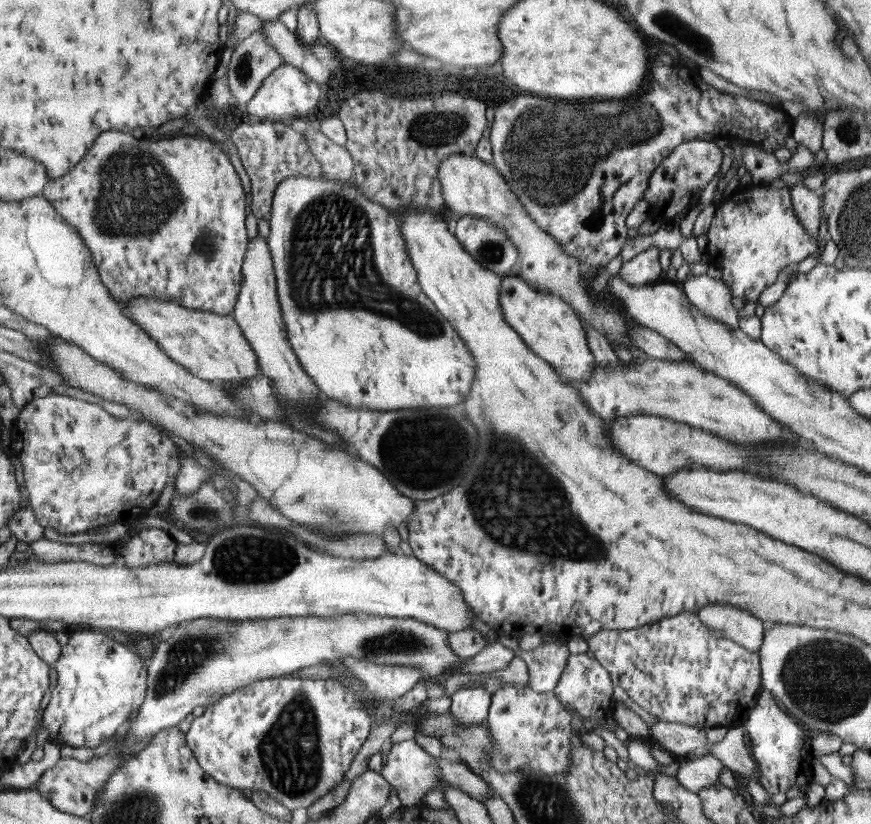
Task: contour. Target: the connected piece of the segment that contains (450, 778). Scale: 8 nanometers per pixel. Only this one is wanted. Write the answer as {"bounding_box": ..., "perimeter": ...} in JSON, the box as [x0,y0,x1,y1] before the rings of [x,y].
{"bounding_box":[380,739,494,806],"perimeter":[[[415,739],[390,744],[388,752],[385,753],[386,762],[382,765],[380,774],[387,778],[387,782],[397,792],[397,798],[401,806],[417,806],[421,804],[424,794],[428,790],[440,790],[442,785],[468,793],[480,802],[494,795],[491,786],[482,777],[472,773],[472,770],[464,763],[446,758],[433,757],[426,749],[422,748]]]}

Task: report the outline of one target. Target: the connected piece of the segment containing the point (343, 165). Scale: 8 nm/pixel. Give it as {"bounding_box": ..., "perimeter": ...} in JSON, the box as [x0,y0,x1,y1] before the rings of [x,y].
{"bounding_box":[304,127,354,182],"perimeter":[[[308,127],[304,131],[307,144],[323,166],[327,178],[348,182],[354,178],[354,162],[348,149],[330,140],[319,128]]]}

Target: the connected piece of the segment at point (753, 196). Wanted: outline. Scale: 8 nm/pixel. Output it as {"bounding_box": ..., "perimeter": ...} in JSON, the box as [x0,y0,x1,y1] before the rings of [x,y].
{"bounding_box":[706,186,820,302],"perimeter":[[[749,186],[737,189],[713,214],[712,225],[708,237],[706,254],[717,268],[722,270],[722,280],[731,288],[734,298],[742,298],[744,302],[757,301],[763,291],[776,282],[779,273],[785,266],[796,266],[808,256],[816,254],[820,236],[808,236],[798,215],[793,209],[790,188],[774,188],[770,186]]]}

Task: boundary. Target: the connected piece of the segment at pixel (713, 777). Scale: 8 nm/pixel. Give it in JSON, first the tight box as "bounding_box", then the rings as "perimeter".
{"bounding_box":[674,753,725,793],"perimeter":[[[716,753],[706,754],[701,758],[690,757],[690,761],[684,762],[680,765],[678,775],[676,775],[674,778],[678,780],[678,784],[683,786],[684,789],[697,793],[699,790],[718,783],[720,773],[724,767],[725,764],[718,757],[716,757]]]}

